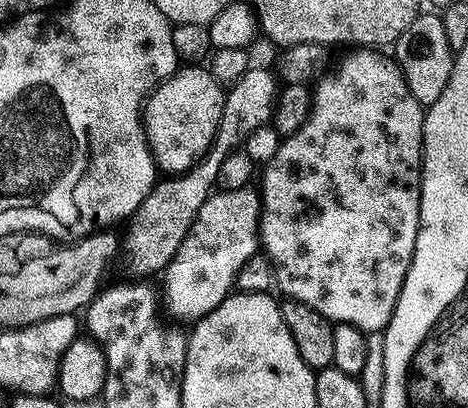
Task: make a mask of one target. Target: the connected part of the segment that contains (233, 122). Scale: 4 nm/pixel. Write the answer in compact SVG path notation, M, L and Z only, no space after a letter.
M249 69L245 76L241 76L241 80L229 87L223 100L219 131L215 134L213 144L207 149L207 155L184 174L167 176L156 181L149 196L145 196L143 203L135 210L129 224L131 231L127 238L125 234L121 242L122 253L127 253L127 262L135 273L132 275L147 276L143 274L166 271L177 248L181 248L181 240L185 240L197 212L201 212L201 204L205 204L205 200L216 189L225 156L236 153L243 142L253 132L257 132L257 128L272 121L276 103L279 101L281 82L276 71L271 70Z

